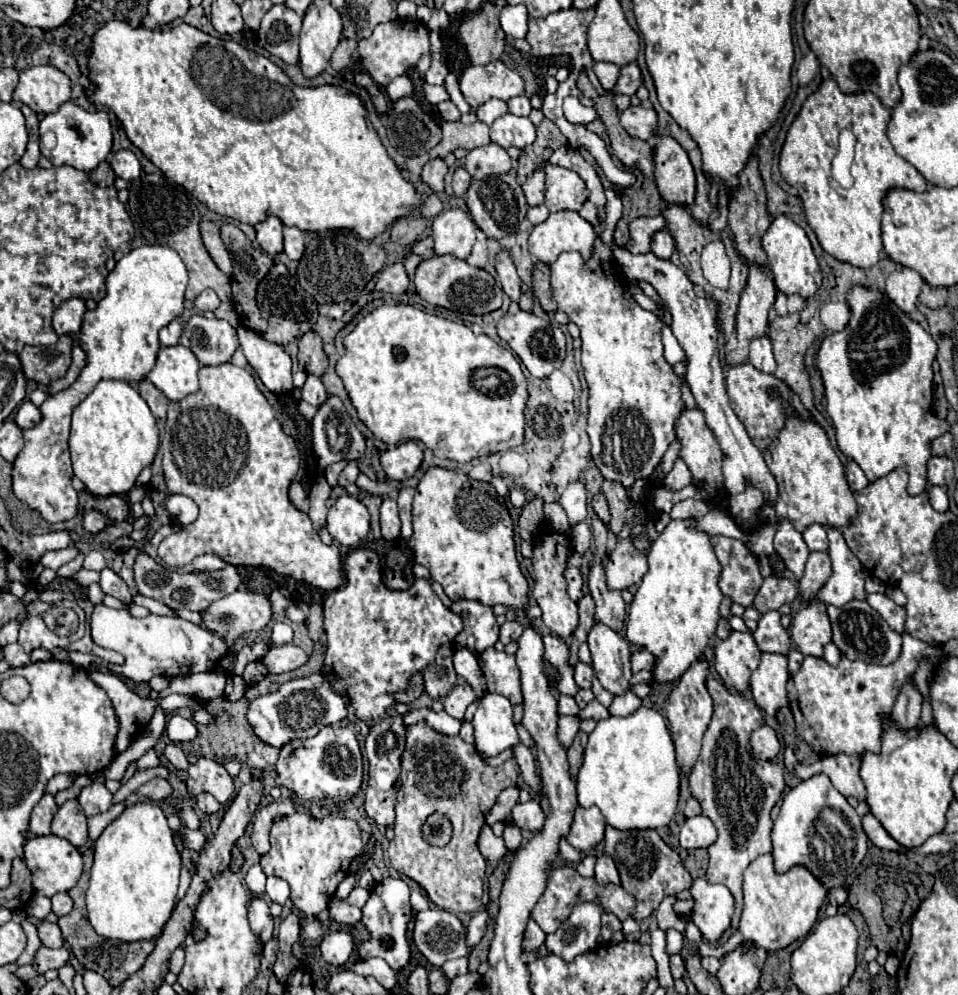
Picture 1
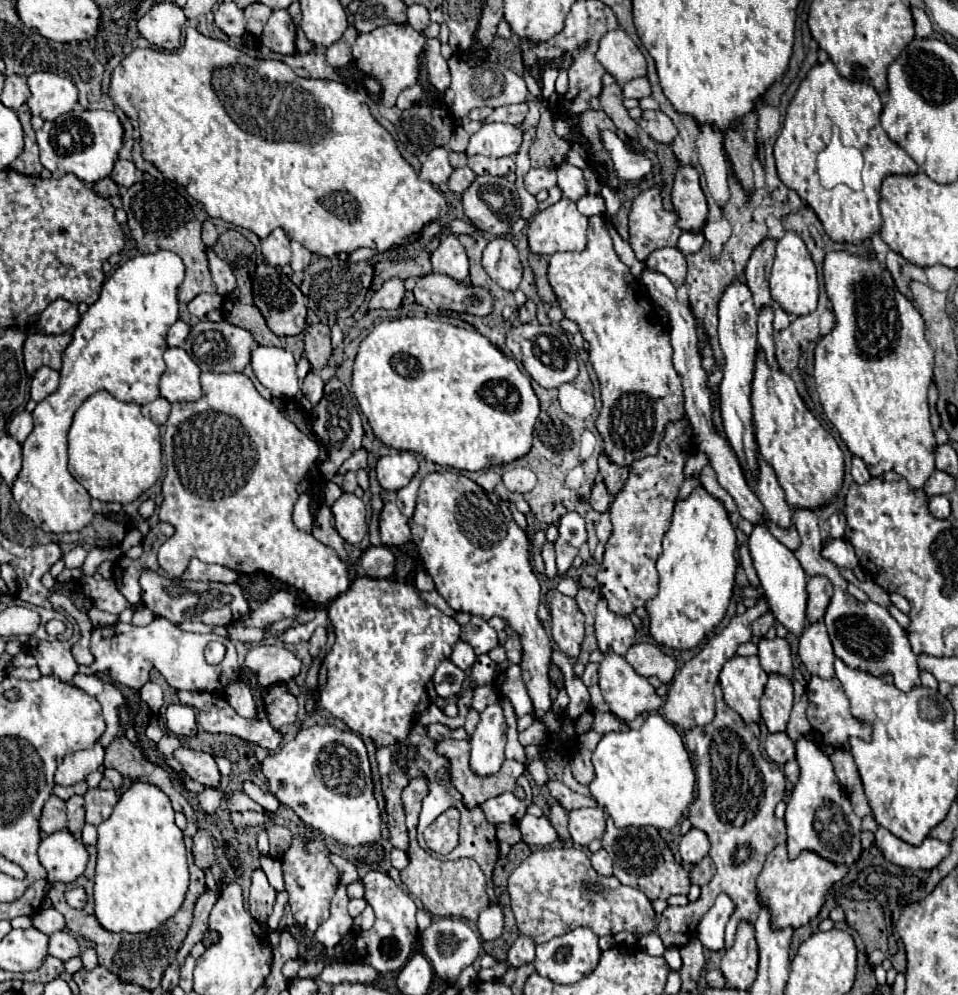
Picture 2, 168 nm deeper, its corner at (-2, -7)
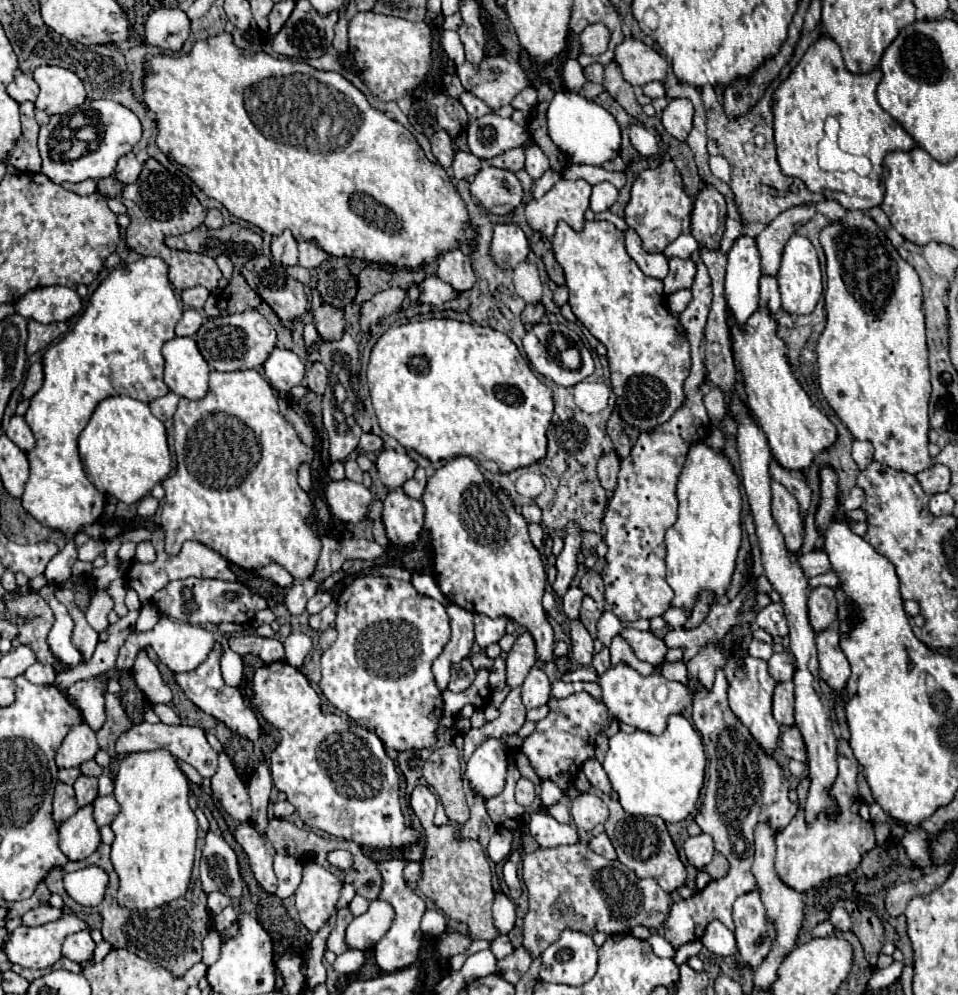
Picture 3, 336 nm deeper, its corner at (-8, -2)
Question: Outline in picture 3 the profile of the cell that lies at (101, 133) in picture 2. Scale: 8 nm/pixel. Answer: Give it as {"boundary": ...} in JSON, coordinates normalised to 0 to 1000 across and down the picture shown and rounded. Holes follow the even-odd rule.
{"boundary":[[[91,101],[85,109],[74,115],[53,117],[49,127],[43,127],[41,133],[41,153],[45,159],[45,175],[51,177],[55,183],[87,183],[91,179],[105,181],[120,173],[122,161],[139,151],[139,147],[147,139],[147,125],[145,119],[130,107],[118,101]],[[74,135],[78,141],[87,143],[87,153],[82,159],[72,161],[70,151],[74,151]]]}

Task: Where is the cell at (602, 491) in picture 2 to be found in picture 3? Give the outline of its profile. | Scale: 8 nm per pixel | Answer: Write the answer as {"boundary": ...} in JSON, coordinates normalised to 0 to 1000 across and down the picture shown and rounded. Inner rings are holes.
{"boundary":[[[642,454],[627,458],[625,466],[623,466],[623,476],[625,476],[625,484],[634,494],[640,494],[642,486],[644,486],[644,474],[646,474],[646,460]]]}

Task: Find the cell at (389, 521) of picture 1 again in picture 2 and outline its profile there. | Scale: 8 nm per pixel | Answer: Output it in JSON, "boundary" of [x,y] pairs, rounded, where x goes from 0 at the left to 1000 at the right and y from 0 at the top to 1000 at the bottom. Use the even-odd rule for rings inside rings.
{"boundary":[[[402,506],[396,522],[398,546],[402,550],[416,550],[429,542],[427,524],[412,506]]]}

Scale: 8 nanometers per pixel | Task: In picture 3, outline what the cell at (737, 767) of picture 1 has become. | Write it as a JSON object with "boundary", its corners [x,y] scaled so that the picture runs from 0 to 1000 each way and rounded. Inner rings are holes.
{"boundary":[[[748,673],[744,691],[732,693],[723,699],[721,724],[732,738],[736,758],[740,762],[740,784],[725,826],[736,838],[744,842],[746,854],[761,864],[763,872],[755,884],[744,884],[734,894],[725,896],[719,905],[709,905],[700,911],[698,923],[692,933],[694,943],[700,947],[703,953],[730,945],[736,931],[746,923],[765,935],[765,907],[771,901],[790,894],[788,880],[784,878],[784,868],[788,860],[788,830],[799,826],[809,834],[809,838],[813,838],[834,814],[832,808],[822,802],[822,782],[817,770],[811,766],[809,760],[801,758],[790,748],[784,736],[763,716],[759,708],[759,689],[761,687],[755,673]]]}

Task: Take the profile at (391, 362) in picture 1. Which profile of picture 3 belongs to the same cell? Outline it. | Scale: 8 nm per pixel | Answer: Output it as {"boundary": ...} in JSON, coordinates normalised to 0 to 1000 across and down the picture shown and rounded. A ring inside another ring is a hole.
{"boundary":[[[469,320],[406,330],[387,352],[383,386],[398,432],[450,464],[490,458],[506,472],[533,474],[569,458],[569,434],[577,416],[575,390],[556,376],[552,364],[542,356],[531,338],[515,330]]]}

